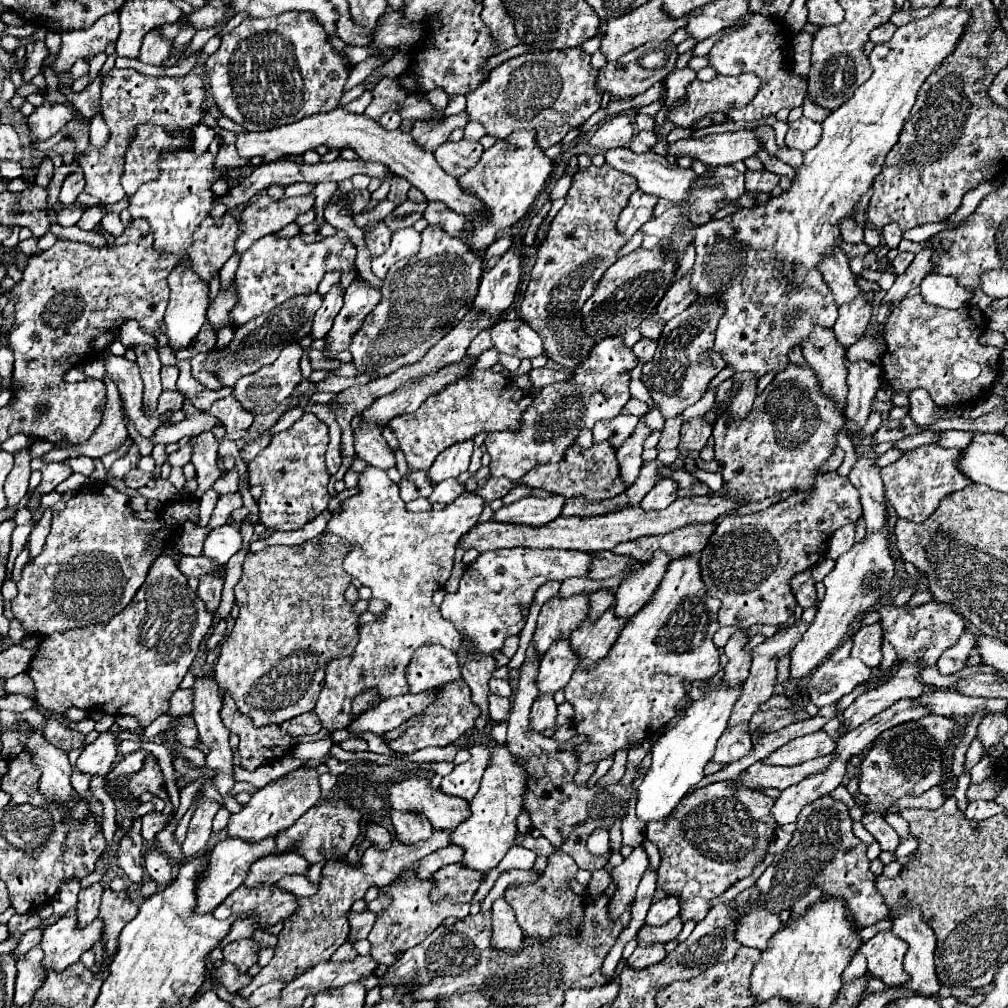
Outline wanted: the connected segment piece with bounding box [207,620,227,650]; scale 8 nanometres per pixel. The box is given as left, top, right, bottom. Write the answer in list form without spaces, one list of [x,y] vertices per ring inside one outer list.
[[[223,620],[221,626],[215,626],[215,632],[207,638],[207,648],[209,648],[209,650],[215,648],[215,646],[225,638],[225,634],[227,634],[227,622]]]

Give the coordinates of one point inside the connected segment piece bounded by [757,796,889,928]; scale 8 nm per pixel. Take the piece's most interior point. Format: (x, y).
(824, 852)

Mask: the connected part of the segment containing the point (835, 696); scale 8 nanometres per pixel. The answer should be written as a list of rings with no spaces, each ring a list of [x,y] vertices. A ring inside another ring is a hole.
[[[827,658],[807,682],[807,694],[809,700],[817,706],[829,706],[835,704],[841,696],[849,694],[857,684],[865,682],[869,678],[869,666],[865,666],[857,658],[845,658],[845,660],[831,660]]]

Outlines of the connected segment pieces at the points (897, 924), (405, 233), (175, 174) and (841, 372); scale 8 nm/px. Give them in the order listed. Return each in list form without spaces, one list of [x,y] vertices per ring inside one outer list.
[[[905,904],[903,914],[893,918],[891,932],[909,944],[904,957],[904,969],[911,976],[905,988],[923,996],[937,996],[939,980],[935,974],[935,934],[923,920],[921,910]]]
[[[401,228],[397,232],[393,232],[389,250],[385,250],[385,254],[373,258],[373,266],[371,266],[373,274],[383,280],[389,266],[393,266],[401,258],[409,258],[409,256],[417,254],[419,244],[421,244],[421,238],[415,228]]]
[[[193,148],[177,150],[173,164],[161,164],[161,174],[157,180],[149,182],[137,190],[131,198],[129,214],[133,218],[145,218],[151,224],[151,234],[155,236],[155,250],[163,250],[169,254],[177,254],[181,262],[187,262],[187,250],[193,246],[193,232],[207,218],[215,206],[215,194],[211,190],[213,182],[219,180],[223,174],[215,168],[215,156],[205,152],[197,156]]]
[[[813,326],[813,332],[805,342],[801,342],[805,360],[817,372],[823,392],[829,394],[841,408],[847,406],[847,368],[845,368],[845,348],[839,348],[839,342],[833,334],[833,328]]]

